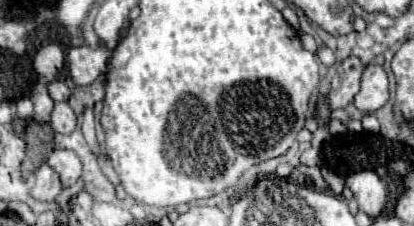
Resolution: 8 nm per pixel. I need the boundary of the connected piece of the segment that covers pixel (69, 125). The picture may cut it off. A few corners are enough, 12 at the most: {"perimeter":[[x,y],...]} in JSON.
{"perimeter":[[66,101],[54,103],[50,125],[66,135],[76,129],[76,115]]}

